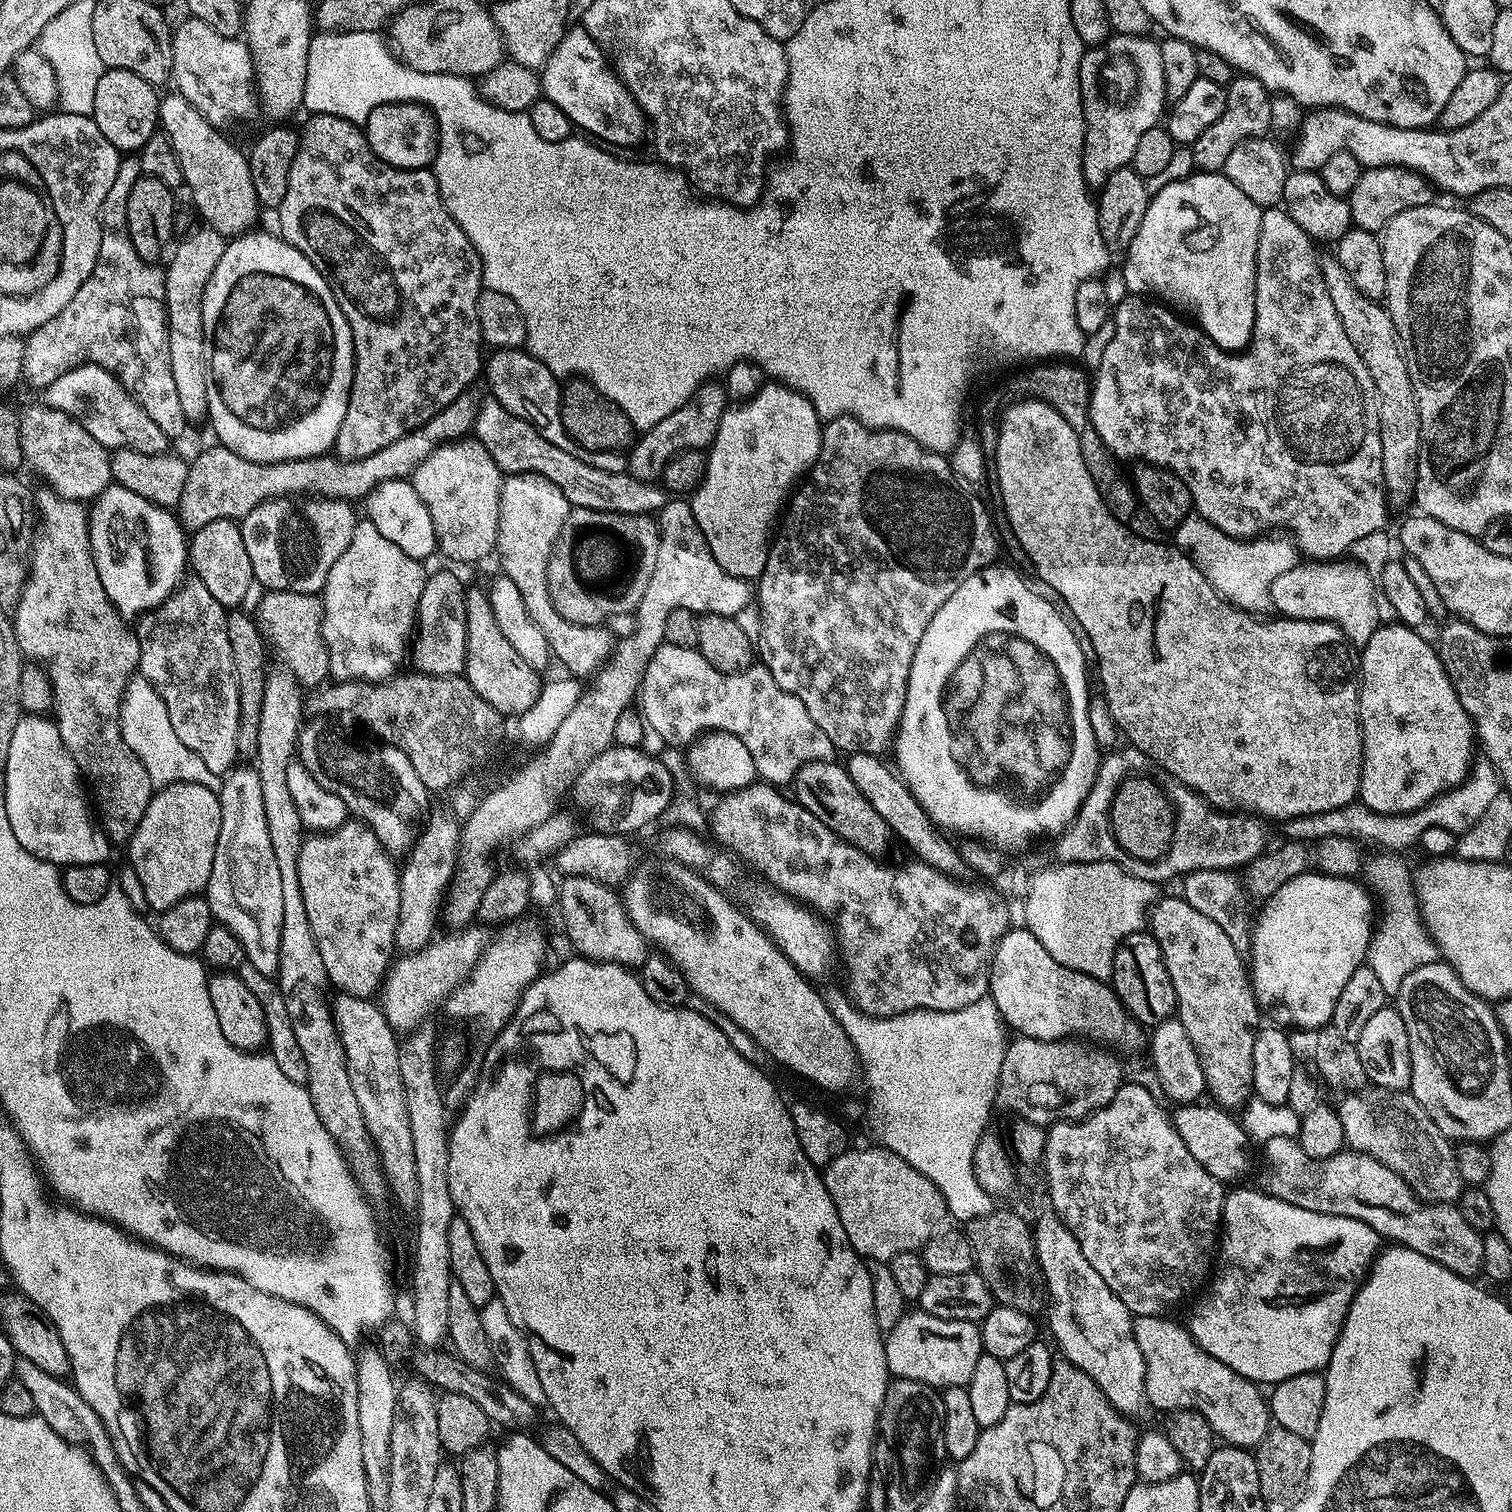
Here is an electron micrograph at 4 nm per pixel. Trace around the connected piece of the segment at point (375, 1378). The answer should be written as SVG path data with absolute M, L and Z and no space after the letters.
M379 1347L364 1348L355 1357L358 1382L358 1430L362 1434L362 1466L366 1470L368 1502L373 1509L383 1509L388 1502L388 1459L390 1454L390 1430L396 1413L398 1380L392 1377L393 1365L385 1362Z

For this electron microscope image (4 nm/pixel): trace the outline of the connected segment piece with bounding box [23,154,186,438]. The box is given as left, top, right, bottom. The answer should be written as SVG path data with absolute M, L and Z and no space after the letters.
M128 154L117 163L116 173L114 174L114 183L110 186L110 190L106 194L106 198L102 202L102 210L100 211L100 227L102 228L102 246L98 246L98 262L94 266L94 274L90 274L90 278L86 278L86 282L82 282L78 294L74 294L74 298L70 298L70 302L58 314L54 314L54 318L50 318L50 322L38 326L38 330L34 330L24 340L24 374L23 379L29 380L37 390L43 390L48 387L50 382L54 382L54 378L62 378L62 374L66 374L66 370L74 370L83 364L97 364L105 368L107 372L113 372L120 380L121 386L133 396L138 402L138 406L142 406L142 410L146 410L146 414L150 414L150 418L154 418L154 422L158 422L158 426L170 438L176 438L184 432L186 421L182 414L182 405L178 403L178 390L174 386L174 374L170 374L170 346L168 345L168 323L166 322L166 314L164 313L164 268L155 263L144 260L135 250L134 242L131 241L127 228L127 196L134 187L134 182L141 176L140 157L136 154Z

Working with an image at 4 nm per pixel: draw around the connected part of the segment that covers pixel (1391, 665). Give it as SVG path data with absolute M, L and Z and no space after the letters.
M1399 622L1385 623L1362 646L1360 661L1360 733L1364 761L1360 767L1359 802L1382 815L1418 811L1468 775L1474 759L1474 729L1440 660L1440 653L1415 628Z

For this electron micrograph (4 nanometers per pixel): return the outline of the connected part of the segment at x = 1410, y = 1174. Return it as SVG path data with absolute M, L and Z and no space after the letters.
M1364 1090L1359 1094L1348 1094L1338 1111L1344 1127L1344 1139L1349 1149L1364 1152L1378 1162L1390 1166L1398 1175L1411 1185L1421 1199L1430 1202L1456 1202L1466 1185L1458 1174L1456 1149L1453 1141L1438 1130L1436 1123L1422 1110L1420 1103L1413 1098L1411 1091L1390 1092L1387 1090Z

